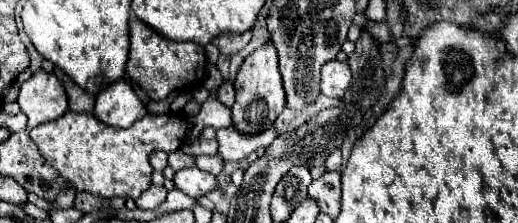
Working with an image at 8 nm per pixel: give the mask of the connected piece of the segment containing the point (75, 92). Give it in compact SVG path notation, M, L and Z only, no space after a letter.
M54 66L54 74L64 82L64 88L68 92L68 106L72 112L90 112L92 110L92 102L94 102L94 96L84 92L78 84L74 84L68 76L58 67Z

